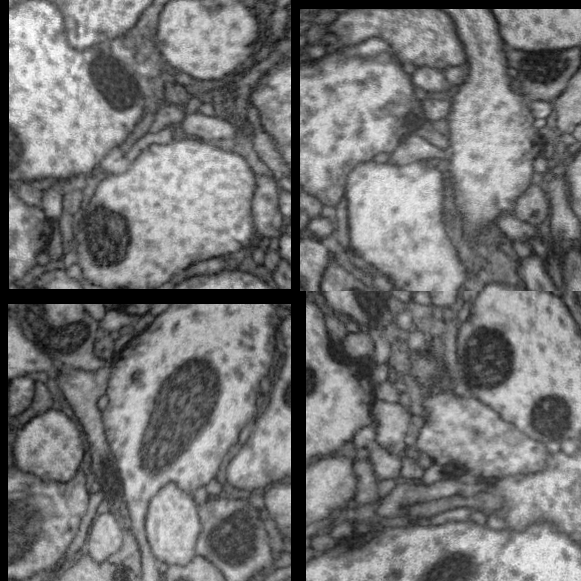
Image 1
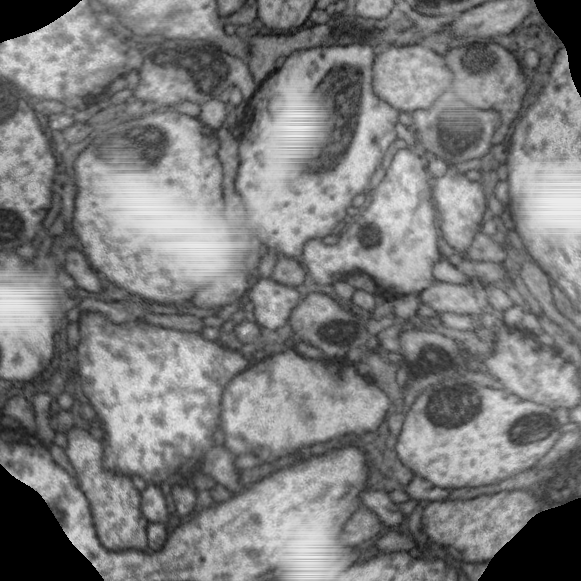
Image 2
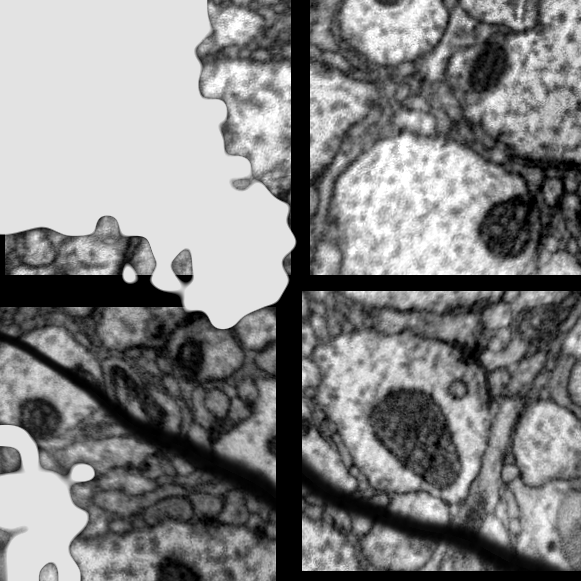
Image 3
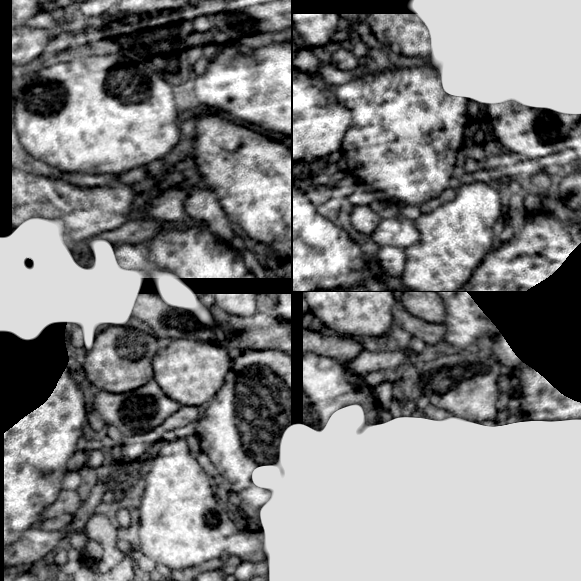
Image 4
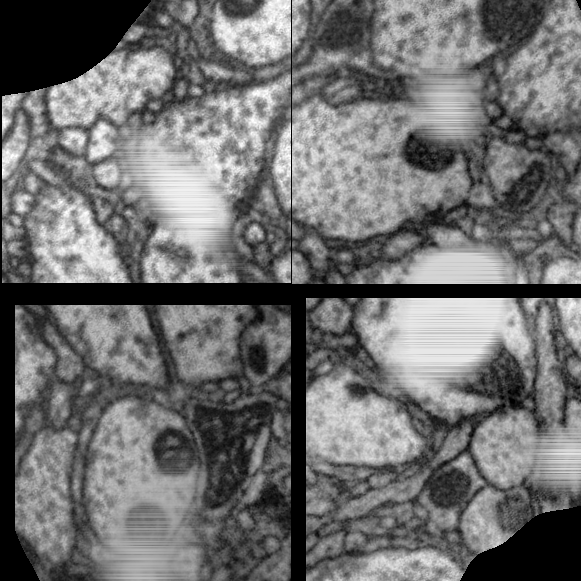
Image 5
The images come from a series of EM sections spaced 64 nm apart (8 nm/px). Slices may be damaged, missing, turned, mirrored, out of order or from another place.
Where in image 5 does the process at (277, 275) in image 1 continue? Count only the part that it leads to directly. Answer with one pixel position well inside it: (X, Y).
(334, 315)

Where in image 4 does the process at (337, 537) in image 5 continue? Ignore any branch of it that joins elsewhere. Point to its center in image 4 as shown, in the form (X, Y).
(65, 503)

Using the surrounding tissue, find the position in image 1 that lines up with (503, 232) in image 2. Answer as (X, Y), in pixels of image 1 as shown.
(363, 521)

